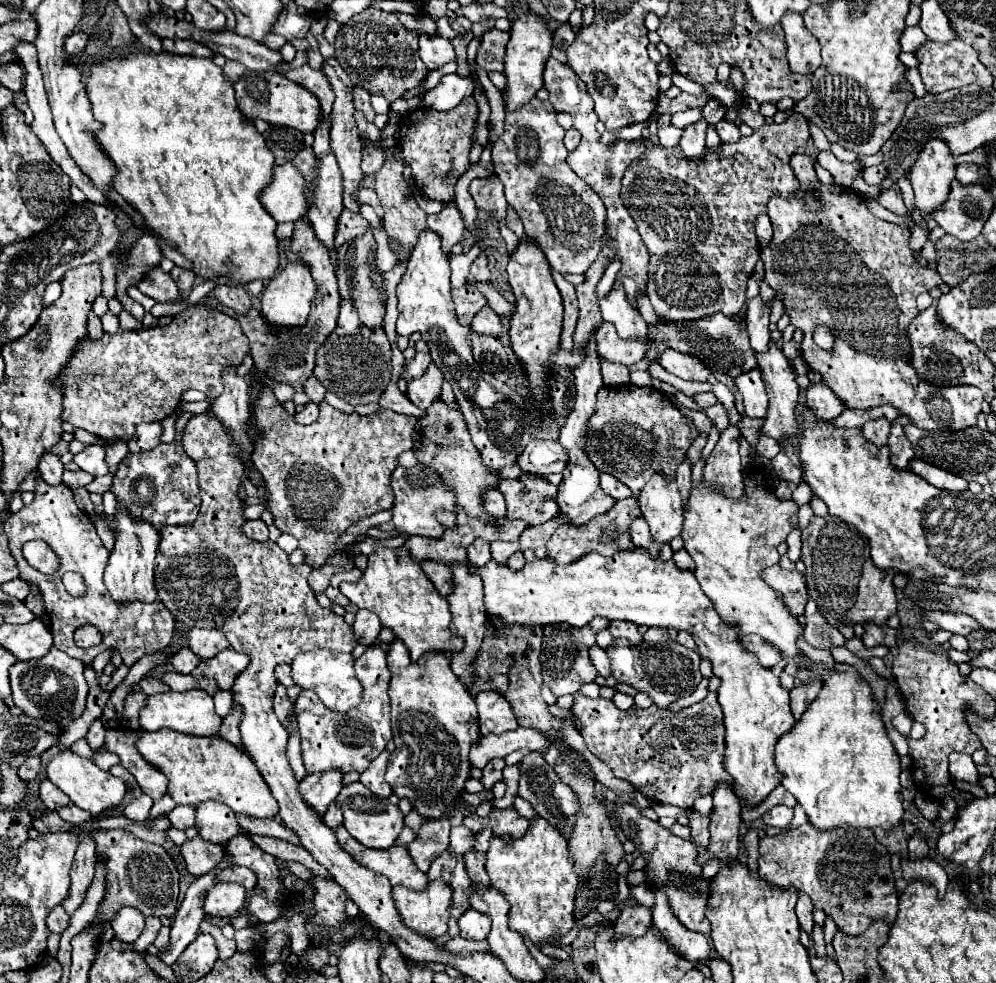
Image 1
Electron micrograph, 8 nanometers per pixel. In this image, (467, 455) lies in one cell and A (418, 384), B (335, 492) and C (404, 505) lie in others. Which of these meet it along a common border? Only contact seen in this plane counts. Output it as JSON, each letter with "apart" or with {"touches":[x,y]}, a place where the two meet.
{"A":{"touches":[432,402]},"B":{"touches":[411,434]},"C":{"touches":[441,481]}}

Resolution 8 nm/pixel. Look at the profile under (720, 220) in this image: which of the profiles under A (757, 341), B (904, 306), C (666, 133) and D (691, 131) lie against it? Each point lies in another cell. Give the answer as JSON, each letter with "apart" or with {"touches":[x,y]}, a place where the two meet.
{"A":{"touches":[746,312]},"B":{"touches":[795,180]},"C":{"touches":[668,149]},"D":{"touches":[691,158]}}

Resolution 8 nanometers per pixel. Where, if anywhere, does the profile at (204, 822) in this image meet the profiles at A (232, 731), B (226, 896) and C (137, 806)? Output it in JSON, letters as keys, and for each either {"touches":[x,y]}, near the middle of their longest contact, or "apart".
{"A":"apart","B":"apart","C":"apart"}

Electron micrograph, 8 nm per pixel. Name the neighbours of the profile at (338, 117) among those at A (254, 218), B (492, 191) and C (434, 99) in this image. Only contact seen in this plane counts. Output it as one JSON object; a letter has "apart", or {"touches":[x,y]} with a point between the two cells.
{"A":"apart","B":"apart","C":"apart"}

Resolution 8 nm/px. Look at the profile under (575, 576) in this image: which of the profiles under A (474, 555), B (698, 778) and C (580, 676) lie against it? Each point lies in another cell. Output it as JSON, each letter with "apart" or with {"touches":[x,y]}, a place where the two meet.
{"A":{"touches":[480,567]},"B":{"touches":[724,737]},"C":{"touches":[586,624]}}

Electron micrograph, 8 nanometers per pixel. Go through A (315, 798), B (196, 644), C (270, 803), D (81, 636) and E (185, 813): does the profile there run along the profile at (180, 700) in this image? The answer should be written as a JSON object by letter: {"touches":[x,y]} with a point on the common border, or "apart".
{"A":"apart","B":"apart","C":{"touches":[181,733]},"D":"apart","E":"apart"}

